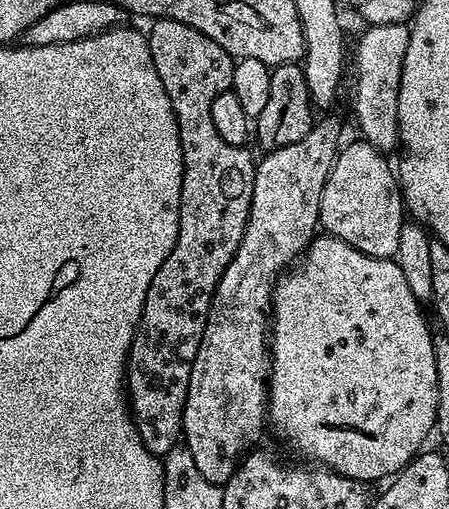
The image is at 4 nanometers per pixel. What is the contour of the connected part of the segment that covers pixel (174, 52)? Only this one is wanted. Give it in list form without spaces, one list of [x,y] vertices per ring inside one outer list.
[[[157,18],[152,24],[153,29],[147,32],[151,62],[155,66],[155,74],[159,74],[161,88],[167,90],[177,119],[177,133],[183,150],[183,182],[175,246],[171,254],[167,254],[163,266],[155,270],[155,278],[151,278],[147,286],[139,330],[133,335],[129,347],[123,388],[127,393],[133,425],[137,427],[145,449],[161,458],[175,447],[182,435],[181,415],[185,409],[189,375],[205,329],[201,315],[209,314],[219,278],[235,258],[235,250],[239,250],[239,242],[245,233],[251,210],[255,156],[248,152],[248,147],[236,148],[223,142],[223,138],[219,138],[219,130],[215,130],[215,122],[211,122],[211,102],[215,102],[219,94],[230,91],[234,57],[223,50],[223,46],[183,22]]]

